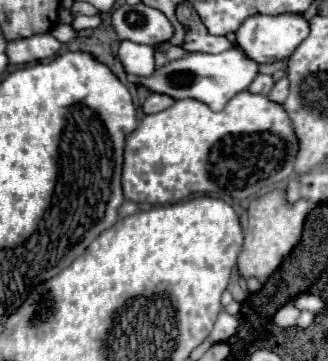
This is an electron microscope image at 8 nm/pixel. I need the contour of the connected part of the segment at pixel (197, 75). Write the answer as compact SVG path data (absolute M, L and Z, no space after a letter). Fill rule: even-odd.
M234 47L230 51L218 53L218 55L210 55L210 53L190 53L184 59L172 61L166 67L162 67L160 71L156 71L152 77L142 79L136 75L128 75L128 81L132 83L142 83L144 87L148 87L154 93L164 93L170 95L174 99L198 99L202 103L206 103L212 111L222 111L224 105L240 91L248 89L250 83L256 79L258 75L258 63L252 61L242 49Z

